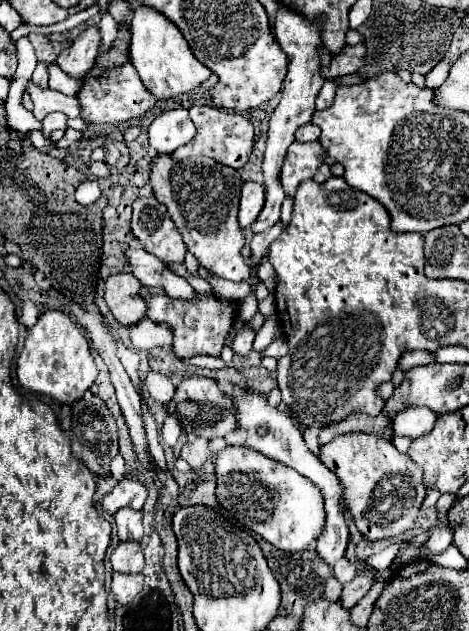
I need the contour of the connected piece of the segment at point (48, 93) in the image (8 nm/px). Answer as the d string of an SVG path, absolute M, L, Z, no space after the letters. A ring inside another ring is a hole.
M30 82L26 86L26 92L30 94L30 98L34 103L32 113L36 120L42 122L42 118L54 110L66 114L68 118L78 118L80 116L80 108L78 108L78 98L76 96L66 96L60 94L56 90L50 88L40 88L34 82Z

